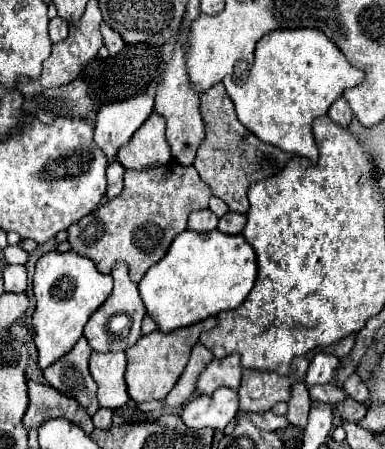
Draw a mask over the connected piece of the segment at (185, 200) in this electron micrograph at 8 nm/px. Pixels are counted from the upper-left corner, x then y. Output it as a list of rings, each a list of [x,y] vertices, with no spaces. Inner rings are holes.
[[[171,161],[153,169],[127,169],[121,195],[69,227],[71,249],[91,257],[101,273],[111,273],[117,261],[125,261],[129,265],[131,281],[139,283],[147,269],[167,253],[175,235],[187,229],[189,213],[207,209],[209,199],[211,189],[201,181],[193,165],[183,167],[177,165],[177,161]]]

